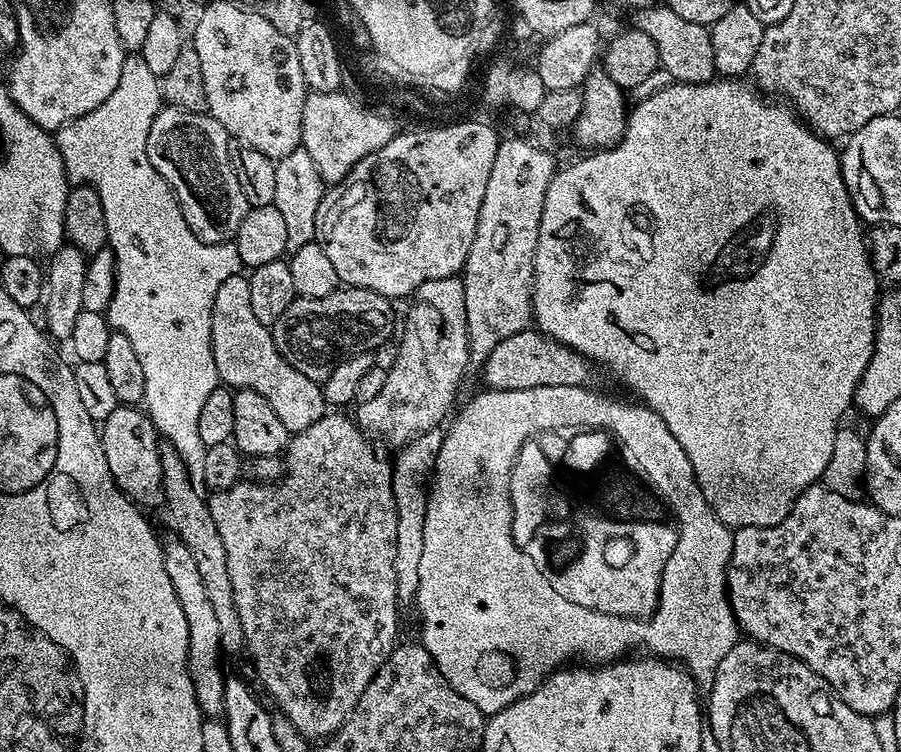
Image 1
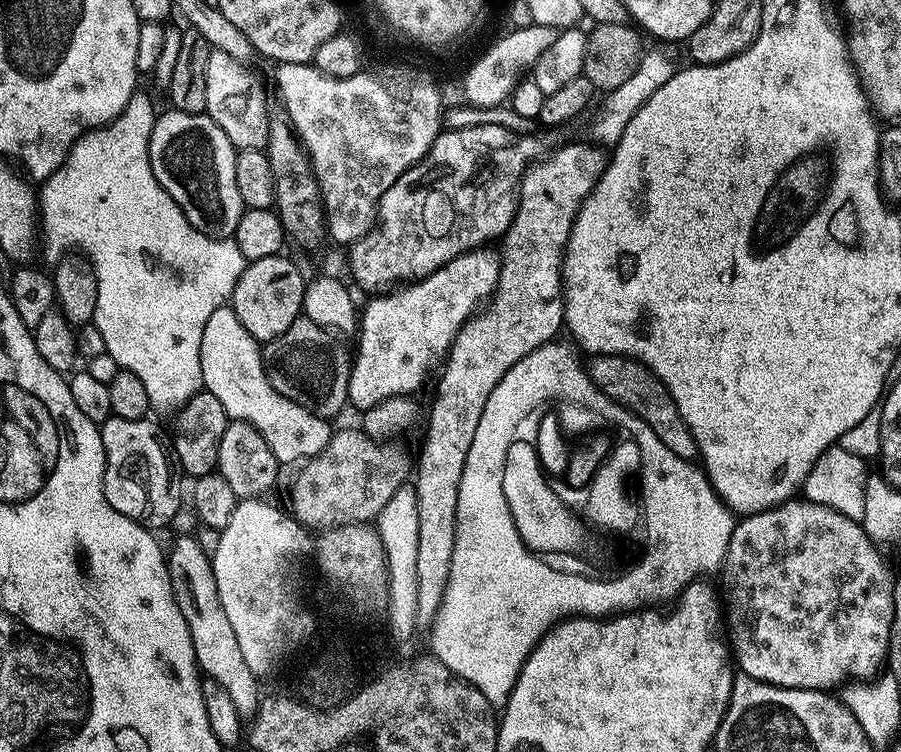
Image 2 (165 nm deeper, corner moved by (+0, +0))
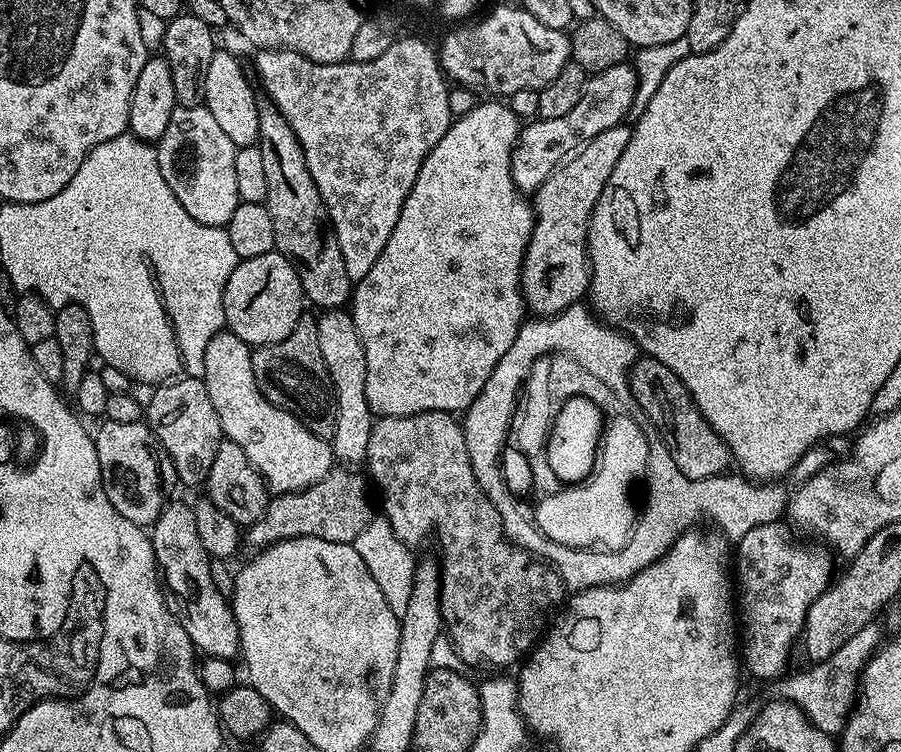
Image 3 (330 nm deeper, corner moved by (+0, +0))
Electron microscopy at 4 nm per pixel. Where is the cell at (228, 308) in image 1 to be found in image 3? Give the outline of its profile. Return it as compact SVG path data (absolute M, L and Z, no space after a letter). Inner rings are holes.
M221 330L210 338L204 355L203 382L218 410L220 425L227 439L233 440L250 458L273 493L302 492L333 471L332 445L316 436L294 414L274 406L260 392L254 378L253 349L234 333Z

